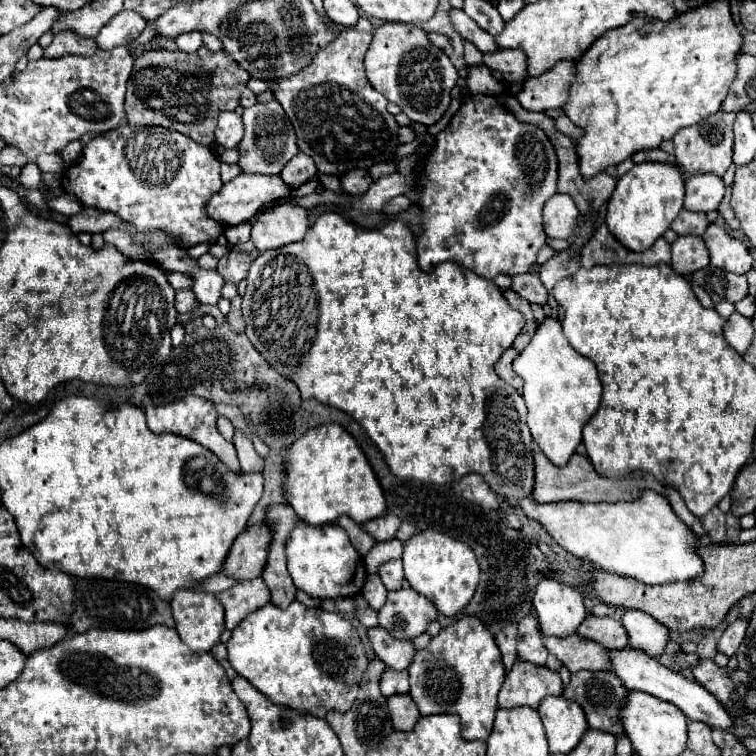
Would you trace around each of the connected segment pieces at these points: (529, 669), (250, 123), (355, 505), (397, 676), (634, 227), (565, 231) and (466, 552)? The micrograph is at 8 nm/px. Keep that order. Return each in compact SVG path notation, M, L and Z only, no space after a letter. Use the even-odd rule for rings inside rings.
M517 661L517 665L513 665L513 669L505 675L503 687L499 691L499 707L509 709L527 705L537 709L543 697L561 695L561 691L563 683L557 671Z
M277 101L271 103L257 103L243 113L243 125L245 125L245 137L239 143L239 167L243 173L263 173L263 175L279 175L285 163L299 153L295 131L291 127L291 121L287 119L283 107Z
M327 423L327 425L319 425L315 429L309 429L305 435L301 435L289 447L287 457L285 457L285 485L283 487L285 487L285 497L287 497L289 505L309 525L333 523L341 515L349 515L355 523L363 525L363 521L377 519L387 513L387 501L385 501L383 489L381 489L365 453L359 449L359 445L349 435L349 431L339 423Z
M383 671L381 675L381 693L391 697L395 693L409 693L409 675L407 671Z
M639 163L625 173L609 197L605 223L609 231L631 251L649 249L673 223L677 213L683 209L685 179L679 165L669 163Z
M555 193L549 197L549 201L543 207L543 227L547 237L553 239L567 239L575 221L579 217L579 211L569 195Z
M435 529L415 533L403 543L403 569L409 585L433 601L437 611L447 617L457 615L469 603L479 581L479 563L473 551L465 543Z

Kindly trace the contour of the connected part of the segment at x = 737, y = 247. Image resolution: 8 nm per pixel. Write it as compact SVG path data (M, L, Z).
M709 225L703 233L703 241L713 267L721 267L731 273L747 273L753 267L753 255L749 253L747 245L741 239L729 235L723 227Z

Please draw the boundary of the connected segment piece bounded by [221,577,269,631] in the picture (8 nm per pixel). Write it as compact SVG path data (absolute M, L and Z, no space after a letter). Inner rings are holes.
M257 577L251 583L233 585L221 599L225 599L225 629L231 631L245 615L269 603L269 593L265 583Z

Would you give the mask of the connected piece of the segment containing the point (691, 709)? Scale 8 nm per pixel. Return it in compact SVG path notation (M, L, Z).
M629 647L613 649L613 651L609 651L609 663L611 663L611 673L617 675L629 691L635 689L635 691L651 693L653 697L657 697L661 701L677 705L689 719L703 721L711 727L731 727L733 725L733 717L723 709L723 705L707 689L703 689L695 681L689 681L681 673L657 663L647 653L641 653L639 649L629 649Z

